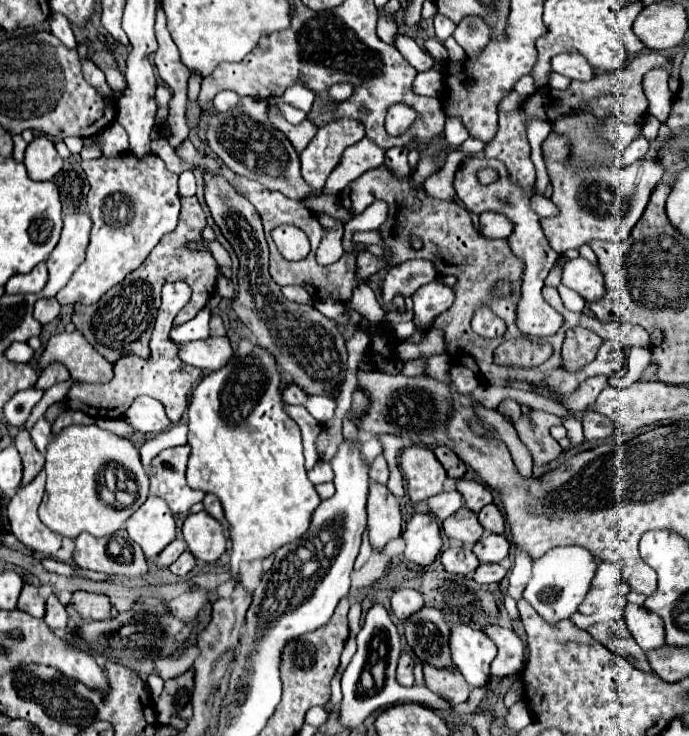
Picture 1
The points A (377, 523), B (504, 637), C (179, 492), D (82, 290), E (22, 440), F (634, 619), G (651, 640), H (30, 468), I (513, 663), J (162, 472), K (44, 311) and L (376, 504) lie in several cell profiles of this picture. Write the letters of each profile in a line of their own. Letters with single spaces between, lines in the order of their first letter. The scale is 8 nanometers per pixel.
A L
B I
C J
D
E H
F G
K

